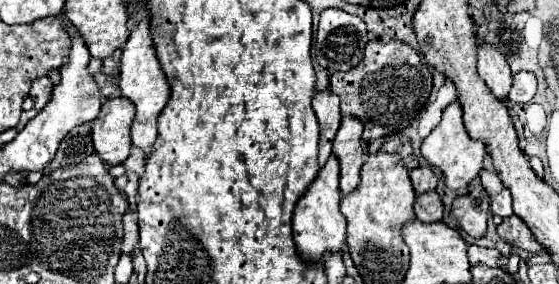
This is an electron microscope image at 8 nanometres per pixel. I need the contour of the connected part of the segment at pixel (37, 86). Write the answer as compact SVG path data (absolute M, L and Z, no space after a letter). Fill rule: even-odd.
M39 77L33 81L31 85L31 99L35 103L35 109L43 109L43 105L47 105L47 97L51 95L51 79L49 77Z

